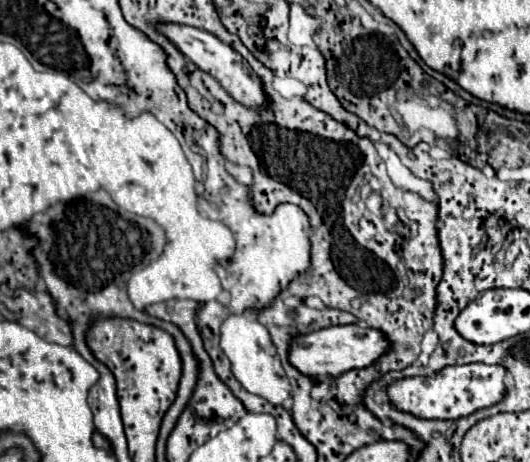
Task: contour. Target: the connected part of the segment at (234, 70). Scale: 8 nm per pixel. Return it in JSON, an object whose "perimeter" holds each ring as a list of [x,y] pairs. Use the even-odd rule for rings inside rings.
{"perimeter":[[[155,24],[155,28],[159,28],[159,32],[163,32],[163,36],[167,36],[187,60],[191,60],[203,72],[209,72],[213,78],[217,78],[219,84],[237,102],[241,102],[241,104],[245,104],[249,108],[259,108],[259,106],[265,104],[265,92],[263,92],[259,76],[251,70],[251,66],[245,60],[241,60],[241,56],[231,46],[223,44],[219,38],[215,38],[213,34],[209,34],[205,30],[185,26],[185,24]]]}

